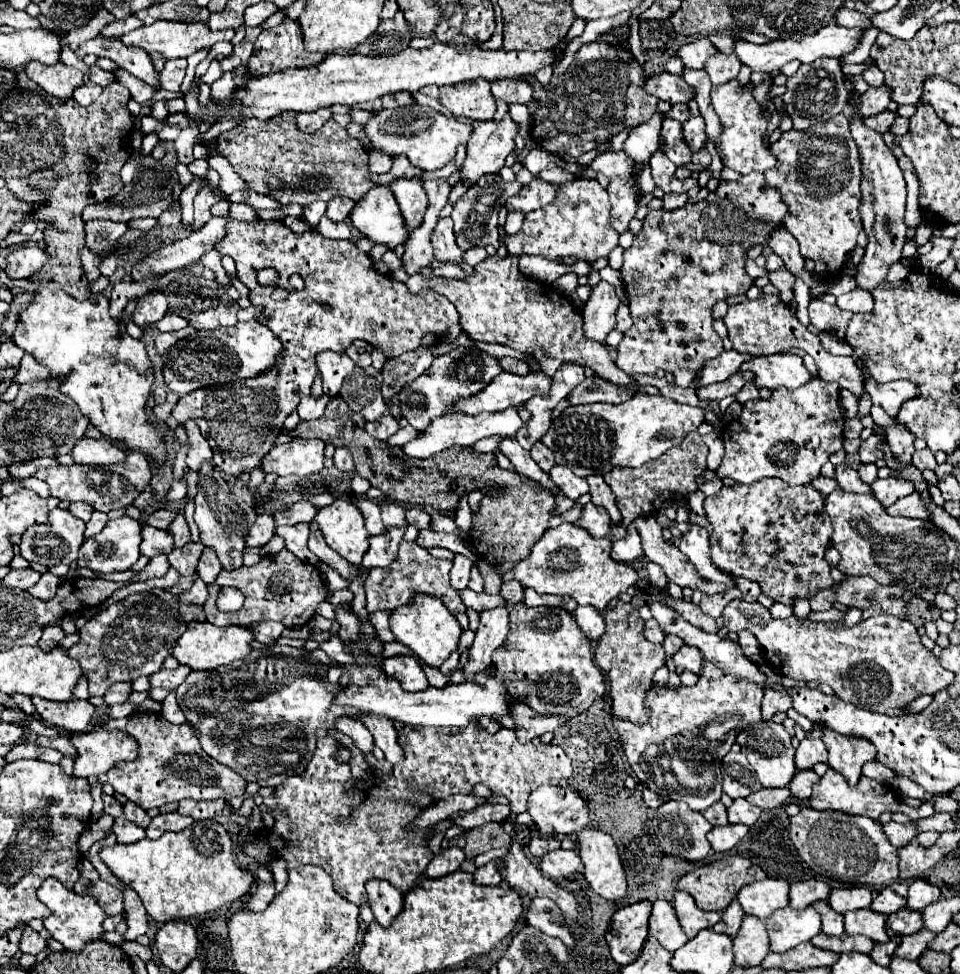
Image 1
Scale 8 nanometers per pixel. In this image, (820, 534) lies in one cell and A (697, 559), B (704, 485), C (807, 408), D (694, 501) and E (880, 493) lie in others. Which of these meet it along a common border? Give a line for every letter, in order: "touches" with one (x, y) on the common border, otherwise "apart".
A: touches (711, 557)
B: touches (715, 494)
C: touches (773, 477)
D: touches (703, 505)
E: apart

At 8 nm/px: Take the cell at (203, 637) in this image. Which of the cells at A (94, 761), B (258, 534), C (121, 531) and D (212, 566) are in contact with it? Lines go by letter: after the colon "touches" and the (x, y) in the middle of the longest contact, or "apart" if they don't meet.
A: apart
B: apart
C: apart
D: apart

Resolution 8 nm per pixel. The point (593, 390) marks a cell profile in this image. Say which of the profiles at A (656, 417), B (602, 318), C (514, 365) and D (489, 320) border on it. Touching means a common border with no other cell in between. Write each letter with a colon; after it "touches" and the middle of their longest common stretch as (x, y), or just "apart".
A: touches (600, 402)
B: apart
C: apart
D: touches (613, 384)

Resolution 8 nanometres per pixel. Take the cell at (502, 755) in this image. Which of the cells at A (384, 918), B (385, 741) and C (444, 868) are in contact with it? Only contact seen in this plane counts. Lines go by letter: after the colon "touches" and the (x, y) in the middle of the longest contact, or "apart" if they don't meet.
A: touches (382, 879)
B: touches (402, 752)
C: touches (427, 866)

